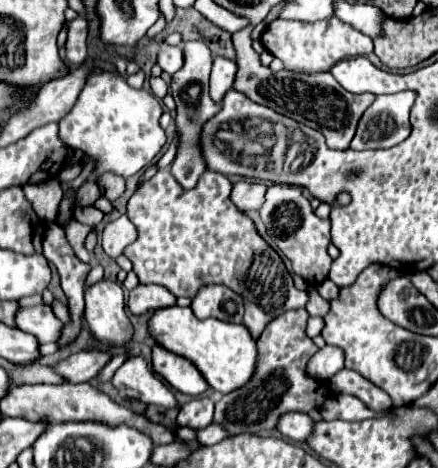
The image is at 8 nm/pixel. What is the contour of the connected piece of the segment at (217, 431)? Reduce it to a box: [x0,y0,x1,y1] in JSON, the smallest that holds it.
[196,425,228,445]

